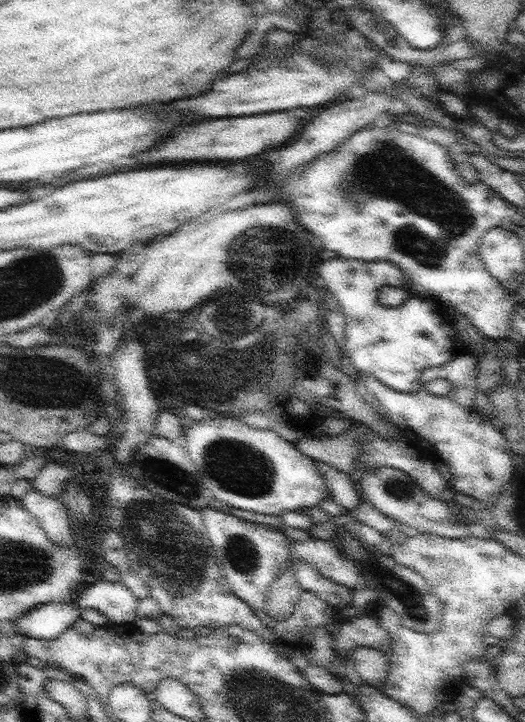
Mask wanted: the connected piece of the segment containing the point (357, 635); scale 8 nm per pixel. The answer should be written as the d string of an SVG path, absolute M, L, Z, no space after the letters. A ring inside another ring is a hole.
M372 613L360 614L346 623L342 622L334 648L338 654L346 656L352 654L358 646L368 646L386 652L390 650L390 645L392 645L392 638Z

